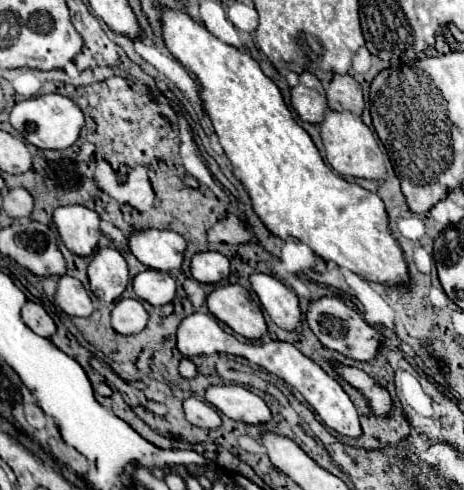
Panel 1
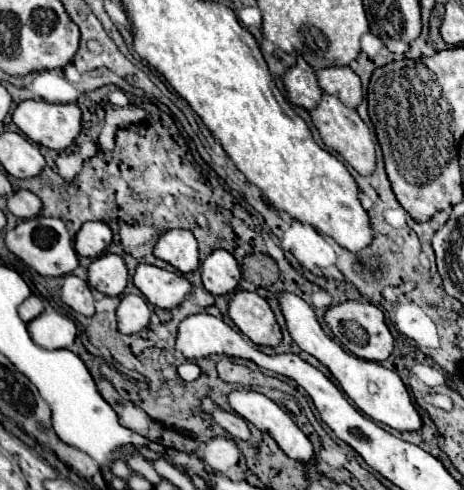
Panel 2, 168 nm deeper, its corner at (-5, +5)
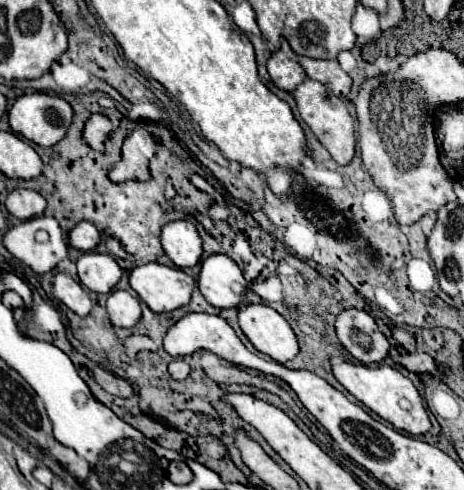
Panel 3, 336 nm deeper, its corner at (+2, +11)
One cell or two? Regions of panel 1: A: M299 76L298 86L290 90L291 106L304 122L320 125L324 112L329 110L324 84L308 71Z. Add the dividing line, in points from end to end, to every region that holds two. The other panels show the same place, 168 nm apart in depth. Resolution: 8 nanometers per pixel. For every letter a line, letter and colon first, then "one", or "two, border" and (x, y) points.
A: one

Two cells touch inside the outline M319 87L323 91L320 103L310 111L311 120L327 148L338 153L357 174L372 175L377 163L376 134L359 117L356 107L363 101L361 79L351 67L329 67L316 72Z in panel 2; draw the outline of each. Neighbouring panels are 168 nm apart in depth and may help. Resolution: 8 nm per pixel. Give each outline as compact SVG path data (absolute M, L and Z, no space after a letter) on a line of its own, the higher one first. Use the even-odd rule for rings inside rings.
M351 67L323 68L316 75L321 90L337 97L346 107L356 108L363 101L361 79Z
M324 92L320 103L310 111L316 131L320 133L327 148L338 153L345 160L344 164L348 163L357 174L368 176L372 175L376 169L378 150L376 134L369 129L357 113L356 108L346 107L337 97Z

